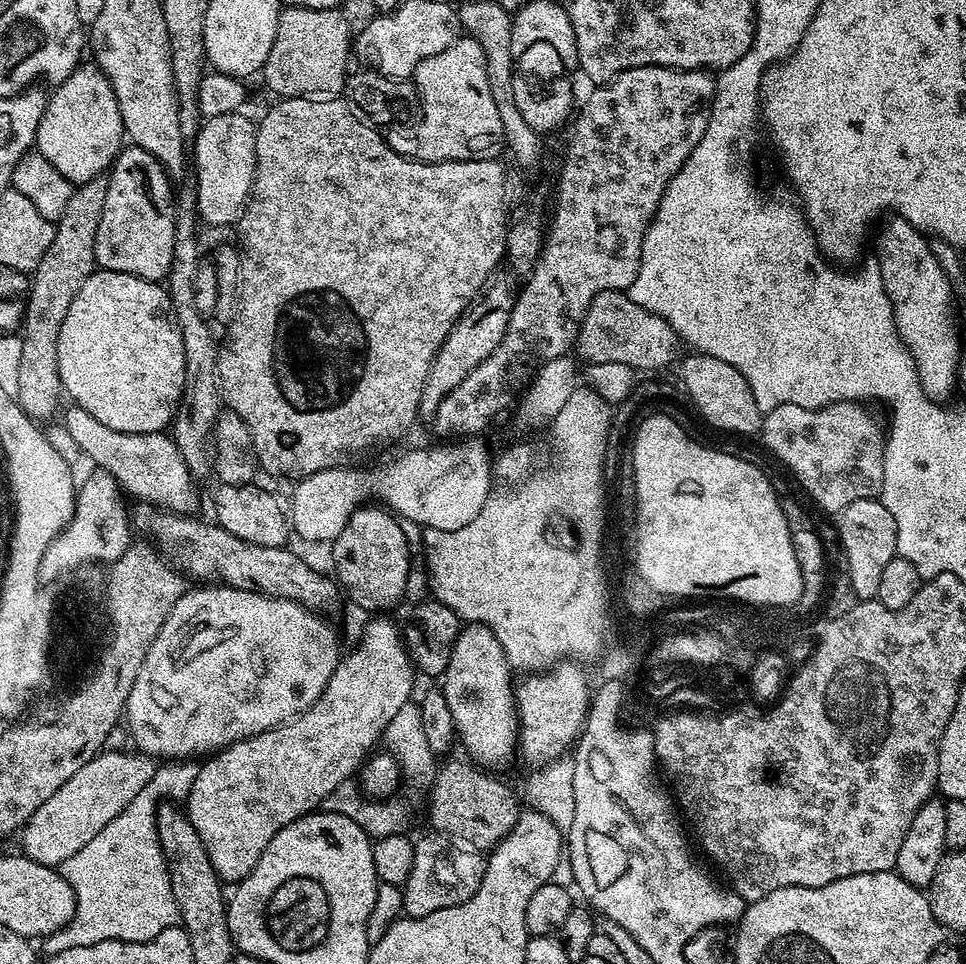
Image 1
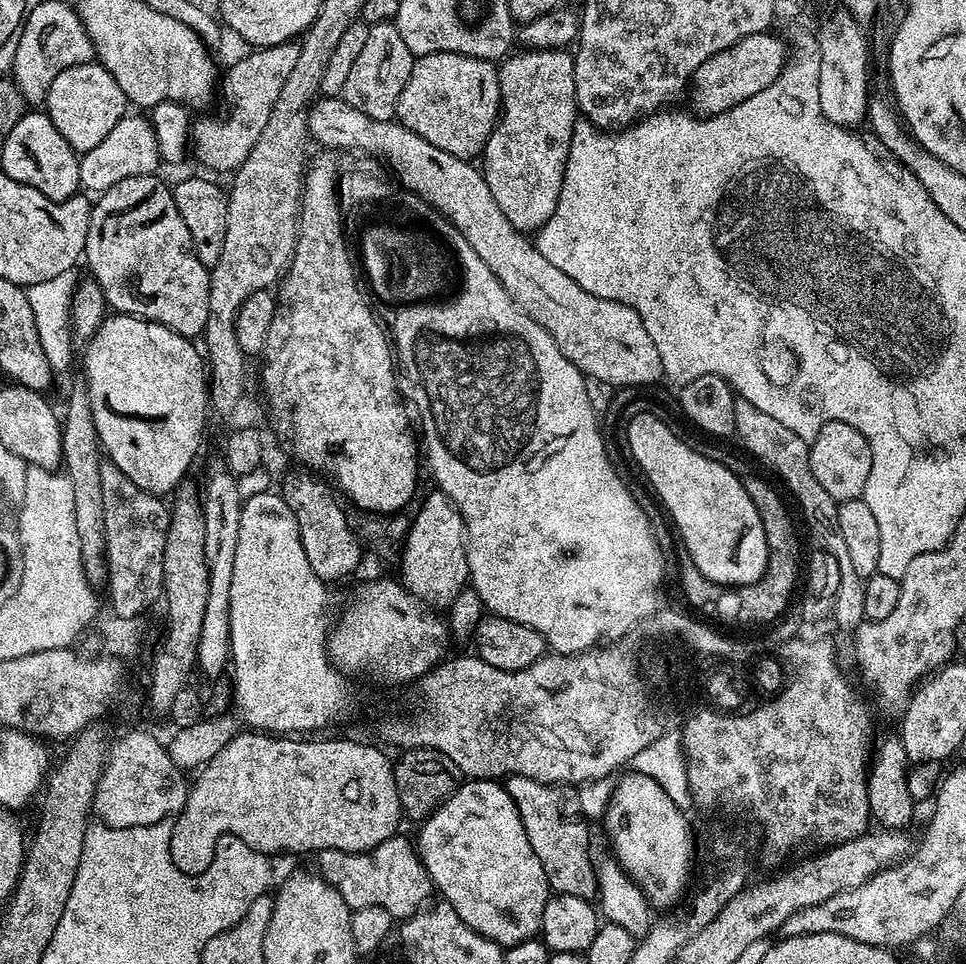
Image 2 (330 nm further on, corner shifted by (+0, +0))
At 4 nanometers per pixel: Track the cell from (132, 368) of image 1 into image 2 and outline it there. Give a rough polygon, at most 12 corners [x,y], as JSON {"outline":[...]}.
{"outline":[[109,315],[84,356],[97,438],[175,493],[210,417],[189,337]]}

